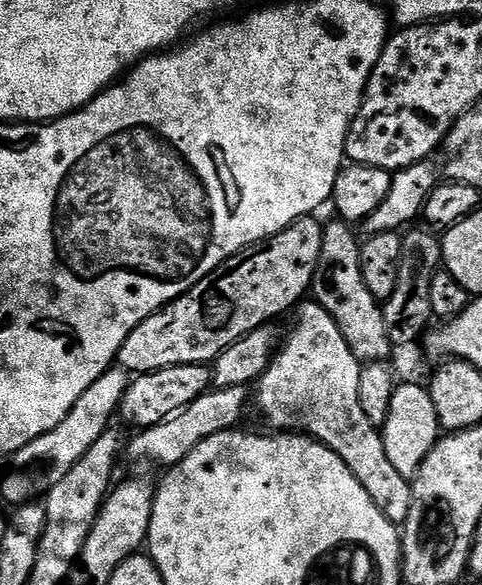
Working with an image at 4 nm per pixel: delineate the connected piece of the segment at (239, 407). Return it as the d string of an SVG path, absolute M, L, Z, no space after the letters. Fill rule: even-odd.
M235 386L233 388L210 388L206 394L199 396L187 408L183 408L177 414L172 414L167 420L155 424L151 428L141 430L134 442L130 441L127 446L127 454L138 458L141 462L154 462L157 466L172 468L180 464L189 453L207 436L215 436L221 430L232 430L238 425L237 422L247 410L246 387Z

